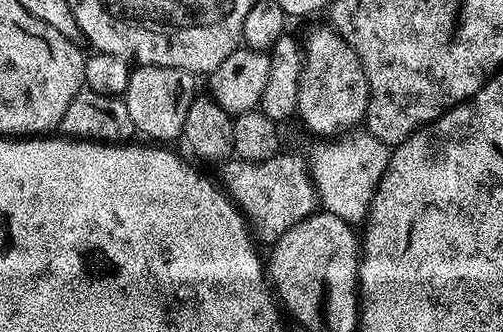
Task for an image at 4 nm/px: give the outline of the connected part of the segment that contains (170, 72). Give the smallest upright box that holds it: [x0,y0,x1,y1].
[125,64,197,142]

